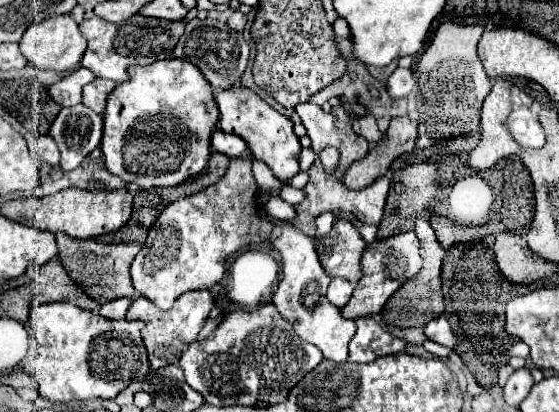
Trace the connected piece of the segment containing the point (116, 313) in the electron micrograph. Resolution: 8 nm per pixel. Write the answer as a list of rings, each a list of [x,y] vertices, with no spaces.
[[[117,298],[117,300],[111,300],[111,302],[103,304],[99,314],[109,318],[109,320],[119,320],[119,318],[125,318],[129,306],[131,306],[131,298]]]

